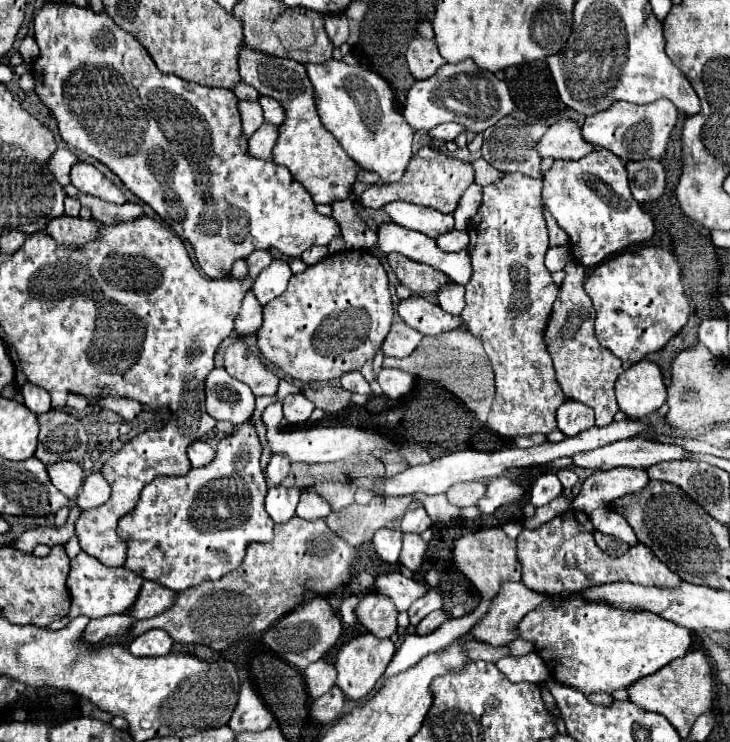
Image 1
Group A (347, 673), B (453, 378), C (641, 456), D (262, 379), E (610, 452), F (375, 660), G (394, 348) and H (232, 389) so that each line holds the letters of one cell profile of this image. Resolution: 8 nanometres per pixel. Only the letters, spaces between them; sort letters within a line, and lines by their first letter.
A F
B
C E
D
G
H

